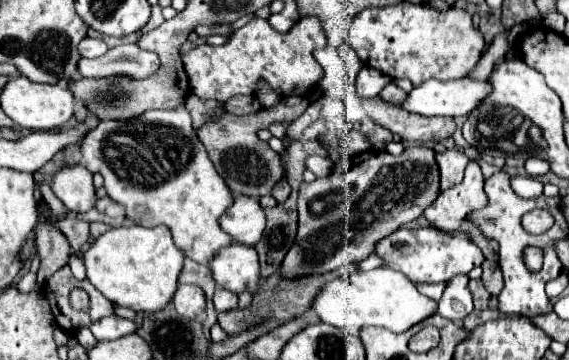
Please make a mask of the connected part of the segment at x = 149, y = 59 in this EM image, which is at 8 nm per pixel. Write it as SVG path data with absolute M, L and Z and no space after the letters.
M123 44L111 48L99 60L81 58L77 62L77 72L87 78L107 78L107 76L131 76L147 78L159 68L159 58L153 52L139 50L135 44Z

